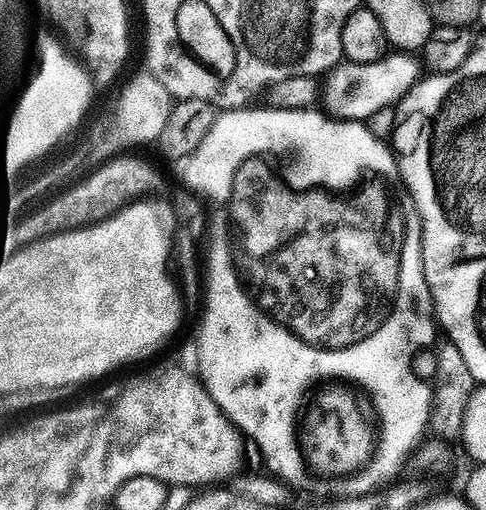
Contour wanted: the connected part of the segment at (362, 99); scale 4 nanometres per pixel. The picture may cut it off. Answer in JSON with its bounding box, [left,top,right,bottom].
[320,52,420,120]

